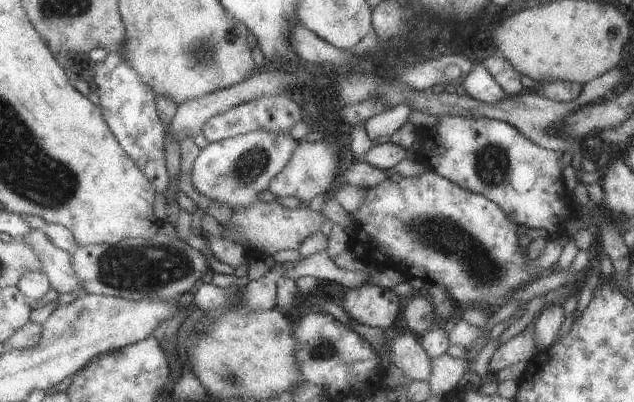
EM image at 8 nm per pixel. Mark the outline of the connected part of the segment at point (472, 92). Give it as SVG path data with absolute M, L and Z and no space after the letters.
M481 63L474 64L473 69L462 79L461 87L466 96L483 103L497 103L505 96Z

